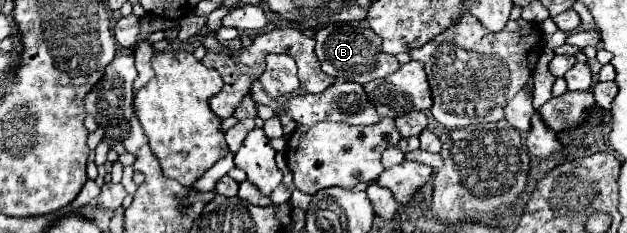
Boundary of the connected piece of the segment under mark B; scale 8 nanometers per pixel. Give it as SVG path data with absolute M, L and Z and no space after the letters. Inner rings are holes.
M342 23L342 25L328 25L320 29L316 33L316 55L326 75L344 81L356 81L360 85L366 85L372 79L380 79L400 69L398 59L382 51L382 39L366 23L360 25Z

